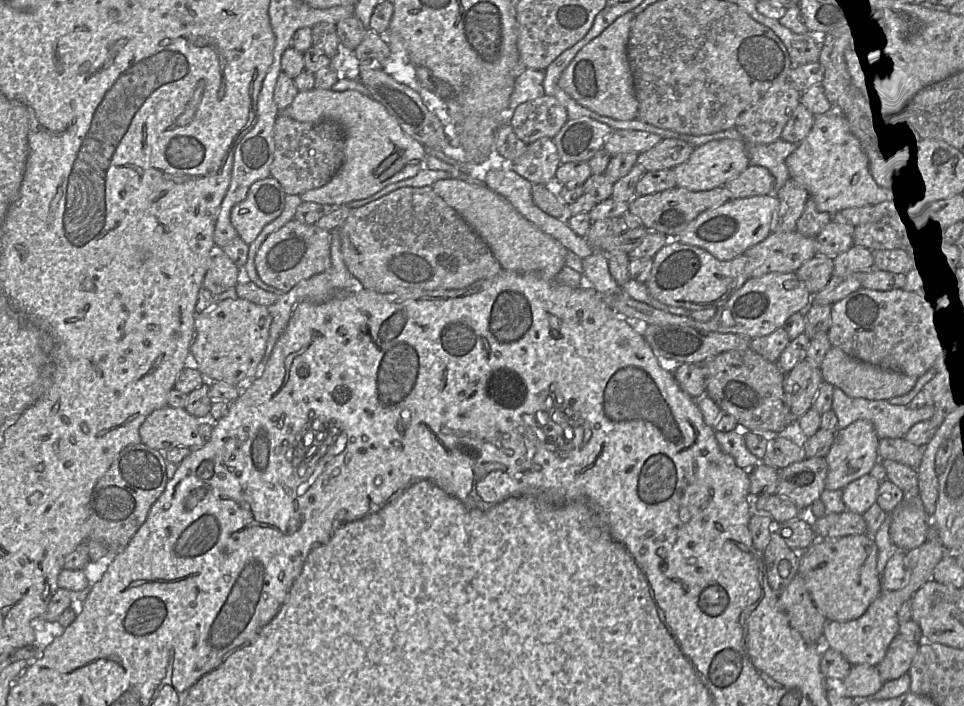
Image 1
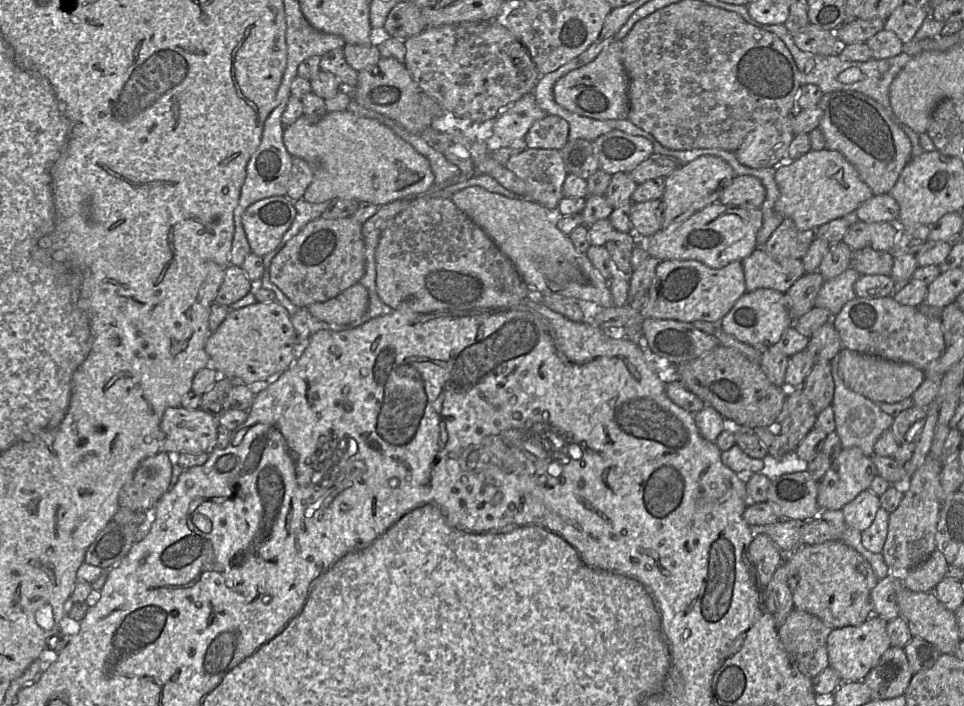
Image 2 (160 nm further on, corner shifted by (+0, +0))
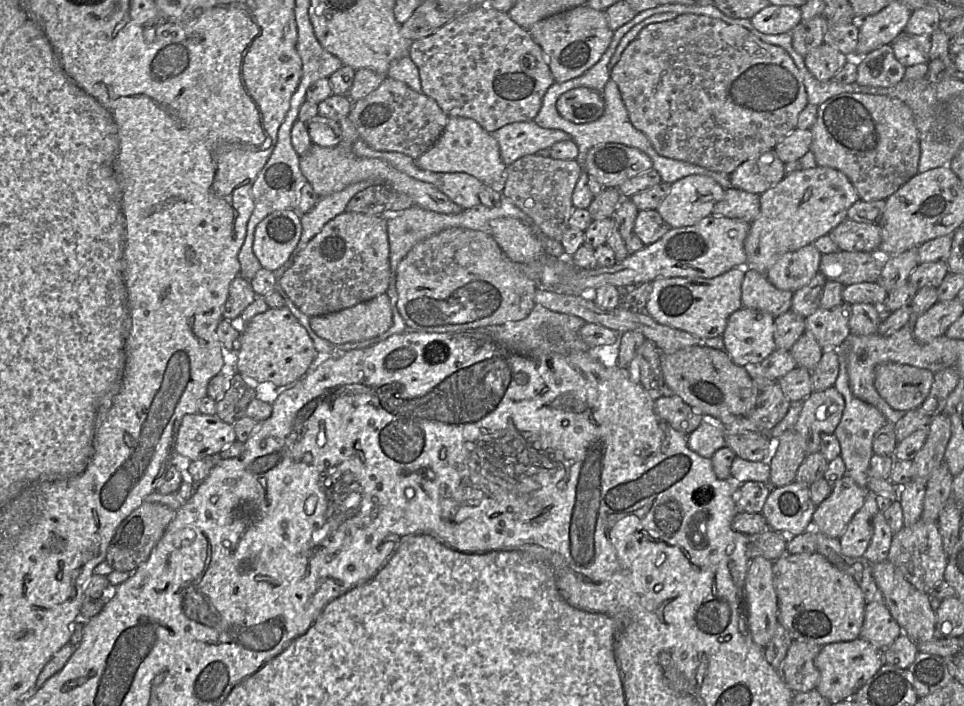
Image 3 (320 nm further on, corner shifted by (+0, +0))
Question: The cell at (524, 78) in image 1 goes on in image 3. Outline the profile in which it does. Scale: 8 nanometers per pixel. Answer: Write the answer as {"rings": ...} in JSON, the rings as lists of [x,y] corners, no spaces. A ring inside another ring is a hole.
{"rings":[[[535,121],[514,122],[490,133],[499,146],[506,166],[517,159],[548,150],[553,144],[571,140],[571,135],[558,129],[538,126]]]}

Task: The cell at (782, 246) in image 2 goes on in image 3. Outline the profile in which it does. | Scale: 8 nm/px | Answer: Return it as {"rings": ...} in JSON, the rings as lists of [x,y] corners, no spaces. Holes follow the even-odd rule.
{"rings":[[[812,244],[782,255],[767,271],[771,284],[780,290],[795,292],[820,272],[821,253]]]}

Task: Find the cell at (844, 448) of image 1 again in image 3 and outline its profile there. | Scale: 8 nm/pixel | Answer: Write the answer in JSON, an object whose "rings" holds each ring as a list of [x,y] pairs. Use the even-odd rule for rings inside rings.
{"rings":[[[846,474],[832,488],[830,495],[819,504],[812,517],[812,529],[839,539],[847,525],[863,506],[867,489],[858,486]]]}

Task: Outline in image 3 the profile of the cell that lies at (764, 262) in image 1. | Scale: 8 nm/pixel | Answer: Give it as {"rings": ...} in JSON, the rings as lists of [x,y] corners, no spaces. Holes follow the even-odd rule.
{"rings":[[[745,268],[741,286],[742,306],[769,313],[774,318],[791,310],[793,292],[780,290],[765,274]]]}

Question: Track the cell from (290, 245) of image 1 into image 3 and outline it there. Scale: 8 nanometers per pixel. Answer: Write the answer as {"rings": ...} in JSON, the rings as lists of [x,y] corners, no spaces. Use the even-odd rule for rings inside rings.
{"rings":[[[354,212],[339,214],[296,256],[280,278],[280,286],[305,315],[338,312],[386,294],[391,278],[387,219]]]}

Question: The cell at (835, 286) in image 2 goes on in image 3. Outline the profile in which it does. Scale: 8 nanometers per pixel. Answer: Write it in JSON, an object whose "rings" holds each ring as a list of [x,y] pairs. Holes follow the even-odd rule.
{"rings":[[[846,303],[832,308],[818,308],[805,319],[805,332],[811,333],[823,351],[836,351],[850,334],[849,307]]]}

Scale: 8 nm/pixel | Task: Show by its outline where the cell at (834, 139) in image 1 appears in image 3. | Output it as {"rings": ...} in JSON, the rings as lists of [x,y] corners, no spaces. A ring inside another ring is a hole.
{"rings":[[[816,166],[785,175],[777,185],[760,195],[759,215],[744,240],[747,264],[742,268],[752,268],[766,275],[782,255],[812,244],[848,219],[848,209],[858,200],[861,199],[855,187],[839,170]]]}

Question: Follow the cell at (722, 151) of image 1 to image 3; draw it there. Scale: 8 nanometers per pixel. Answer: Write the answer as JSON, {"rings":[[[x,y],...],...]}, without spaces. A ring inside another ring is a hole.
{"rings":[[[694,174],[672,183],[656,210],[671,228],[692,226],[711,215],[724,194],[714,179]]]}

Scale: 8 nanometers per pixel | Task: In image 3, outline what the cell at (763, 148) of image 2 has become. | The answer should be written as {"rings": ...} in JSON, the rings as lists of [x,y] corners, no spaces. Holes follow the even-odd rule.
{"rings":[[[774,149],[767,151],[743,162],[730,174],[732,188],[760,196],[784,178],[784,167]]]}

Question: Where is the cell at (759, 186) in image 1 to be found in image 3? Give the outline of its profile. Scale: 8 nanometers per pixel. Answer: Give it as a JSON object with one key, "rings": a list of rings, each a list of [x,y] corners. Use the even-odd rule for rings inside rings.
{"rings":[[[725,189],[723,198],[717,202],[712,214],[752,223],[760,212],[760,196],[744,190]]]}

